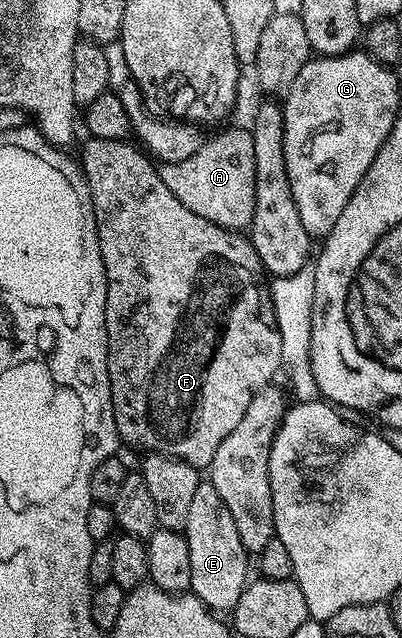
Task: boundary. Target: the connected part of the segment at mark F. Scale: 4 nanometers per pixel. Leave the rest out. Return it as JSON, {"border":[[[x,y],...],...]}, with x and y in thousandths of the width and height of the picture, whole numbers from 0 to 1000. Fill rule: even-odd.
{"border":[[[221,215],[214,223],[201,234],[197,257],[204,271],[211,273],[211,285],[221,288],[221,304],[231,313],[246,393],[266,437],[261,517],[266,519],[271,592],[276,594],[276,619],[294,687],[308,696],[313,691],[316,696],[333,697],[341,704],[361,704],[363,712],[400,710],[408,716],[463,723],[468,729],[517,732],[535,719],[535,707],[545,707],[545,694],[555,694],[555,688],[565,688],[565,682],[575,682],[575,676],[595,669],[634,619],[682,602],[679,589],[701,577],[699,520],[689,517],[689,506],[674,483],[664,429],[649,420],[649,408],[634,393],[629,379],[607,364],[557,359],[505,343],[505,337],[485,337],[485,331],[465,331],[465,324],[455,324],[455,318],[445,318],[435,306],[425,306],[415,287],[405,287],[398,263],[338,226],[331,229],[321,227],[318,219],[289,221],[244,215]]]}

